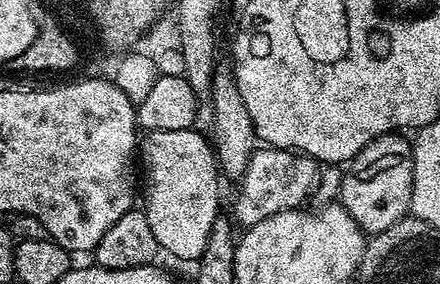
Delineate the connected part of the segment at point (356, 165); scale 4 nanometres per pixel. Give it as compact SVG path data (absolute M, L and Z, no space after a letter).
M403 134L379 136L365 146L346 165L343 180L339 184L338 203L351 215L353 222L364 234L389 230L393 222L411 212L413 190L412 141Z

